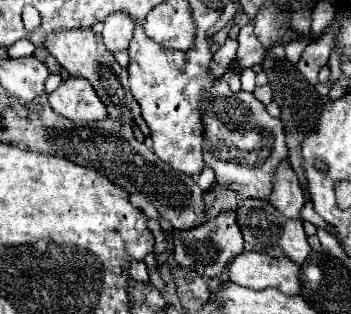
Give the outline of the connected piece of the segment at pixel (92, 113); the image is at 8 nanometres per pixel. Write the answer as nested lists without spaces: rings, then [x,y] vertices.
[[[78,77],[66,79],[54,93],[50,93],[48,103],[56,113],[72,121],[100,121],[108,117],[92,85]]]

